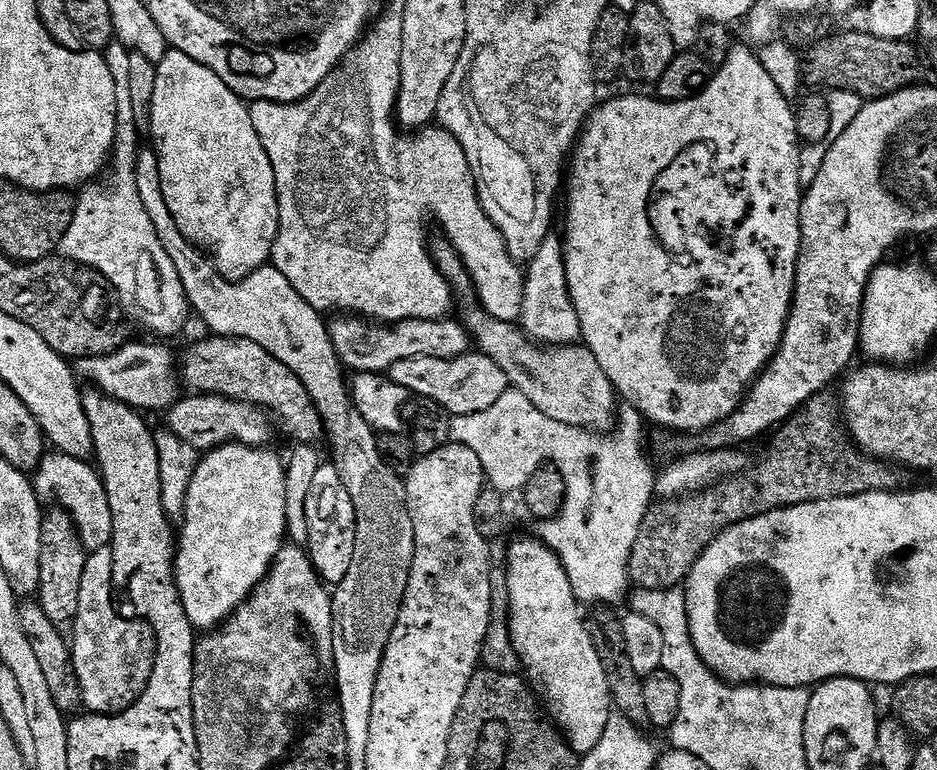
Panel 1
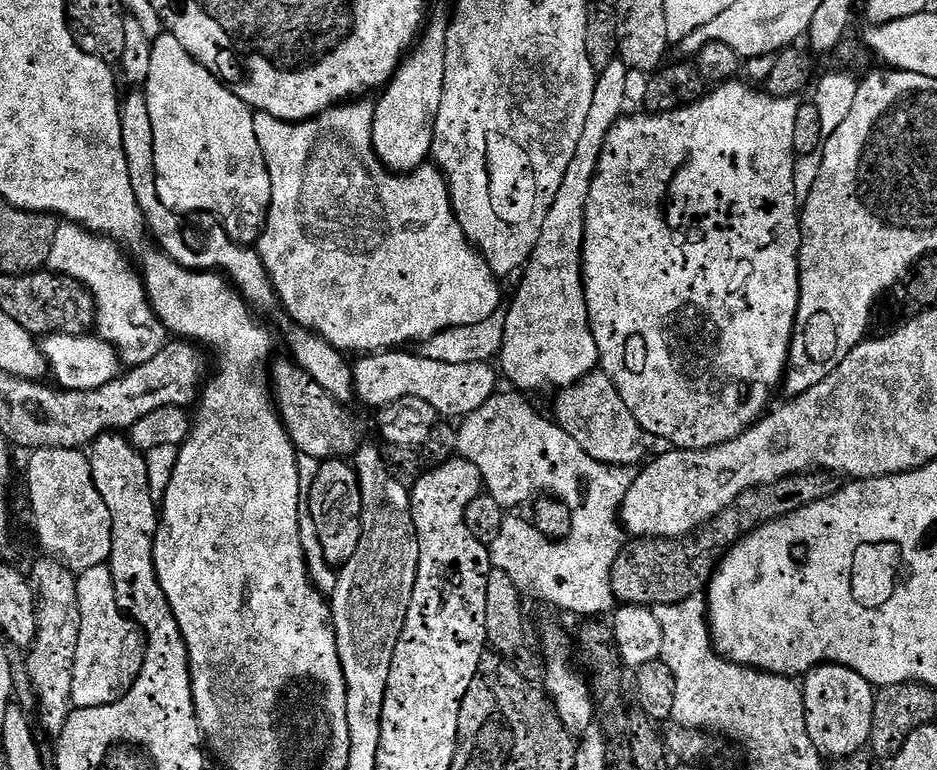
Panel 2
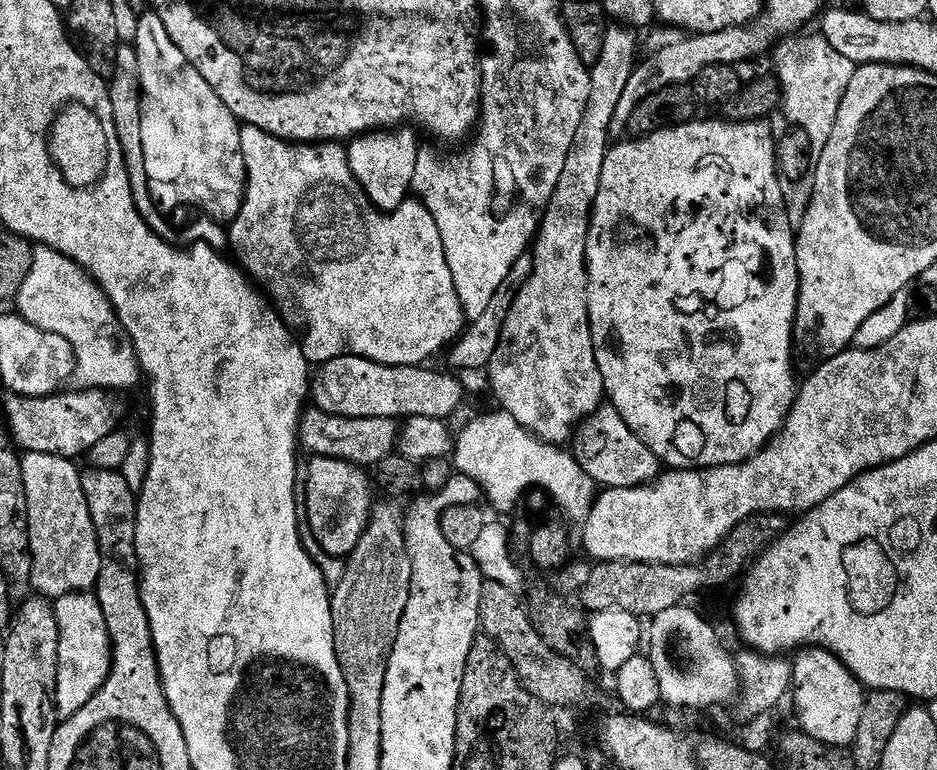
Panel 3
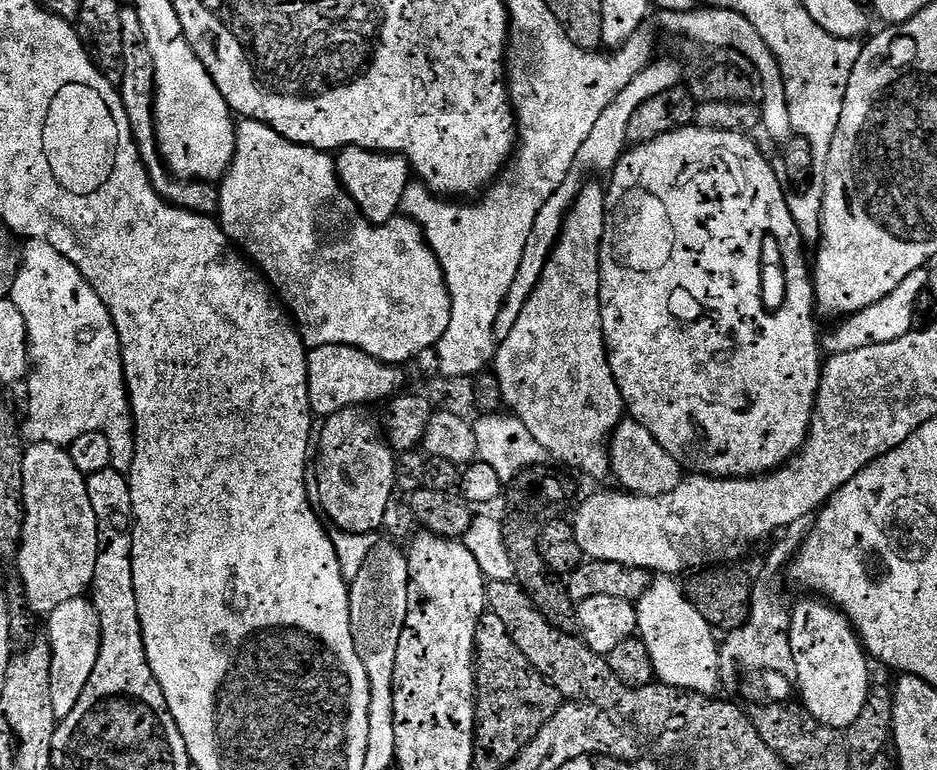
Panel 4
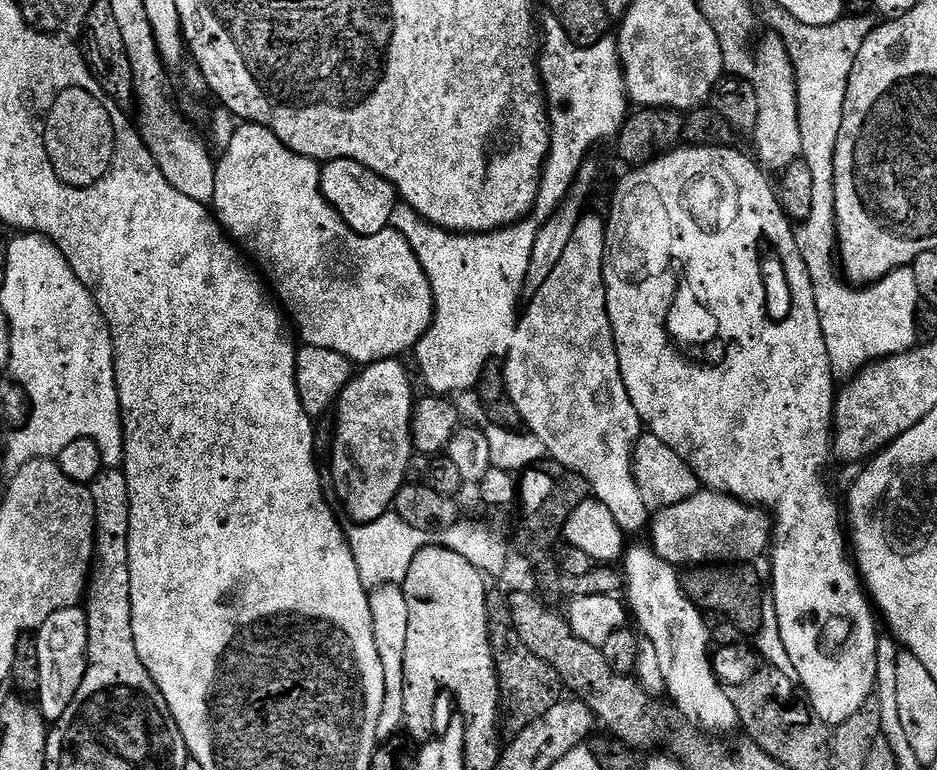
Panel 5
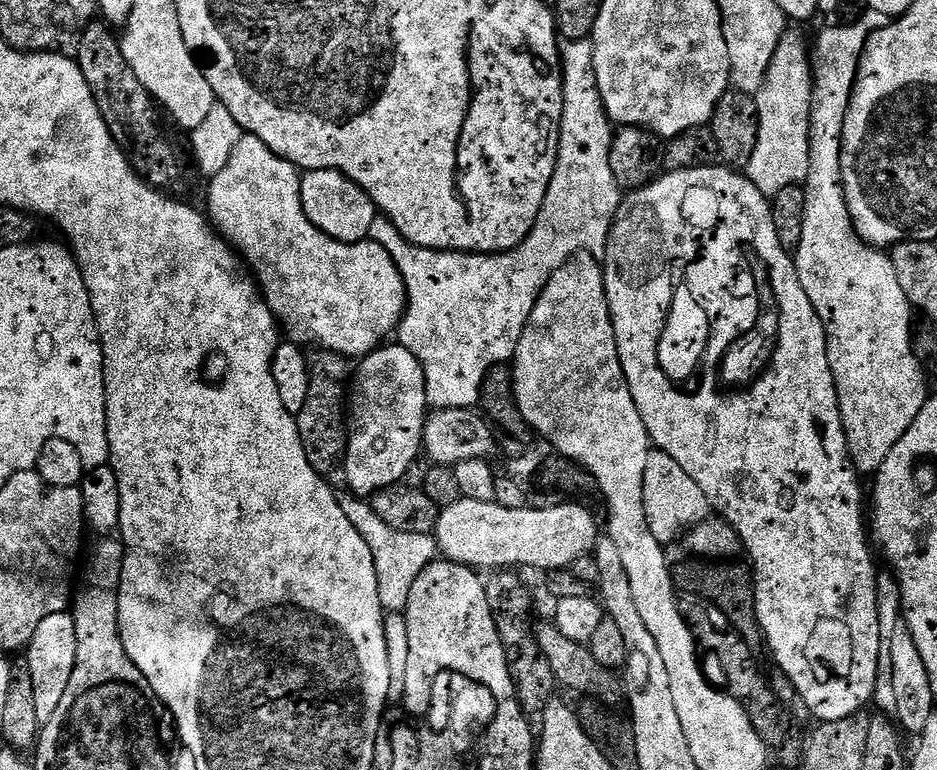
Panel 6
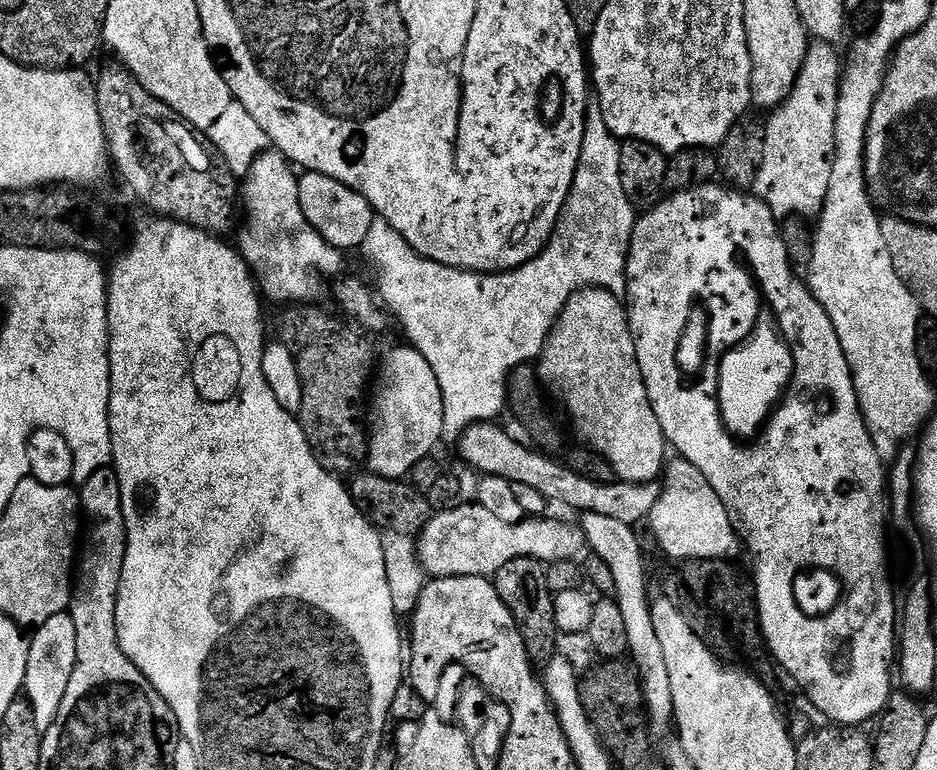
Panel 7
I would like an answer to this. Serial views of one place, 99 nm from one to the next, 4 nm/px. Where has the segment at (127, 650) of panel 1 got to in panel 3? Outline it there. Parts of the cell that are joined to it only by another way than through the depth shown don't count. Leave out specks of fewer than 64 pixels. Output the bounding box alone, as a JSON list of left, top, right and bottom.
[55,591,114,721]

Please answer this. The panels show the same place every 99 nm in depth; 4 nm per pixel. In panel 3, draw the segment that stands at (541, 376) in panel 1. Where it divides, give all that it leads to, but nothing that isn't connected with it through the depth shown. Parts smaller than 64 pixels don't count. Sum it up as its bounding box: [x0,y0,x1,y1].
[578,406,661,488]

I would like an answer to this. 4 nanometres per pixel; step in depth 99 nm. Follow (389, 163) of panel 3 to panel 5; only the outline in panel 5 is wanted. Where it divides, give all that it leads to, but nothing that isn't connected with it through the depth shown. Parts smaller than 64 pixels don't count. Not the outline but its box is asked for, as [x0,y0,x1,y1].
[320,160,398,236]

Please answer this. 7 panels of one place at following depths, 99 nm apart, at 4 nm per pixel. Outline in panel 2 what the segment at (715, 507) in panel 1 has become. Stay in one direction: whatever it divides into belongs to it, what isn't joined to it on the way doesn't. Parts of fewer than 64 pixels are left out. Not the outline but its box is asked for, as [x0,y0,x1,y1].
[612,470,838,606]

